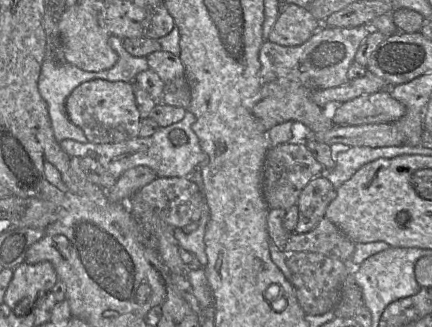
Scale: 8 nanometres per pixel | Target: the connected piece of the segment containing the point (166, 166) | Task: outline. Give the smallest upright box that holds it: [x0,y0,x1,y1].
[59,111,209,178]

